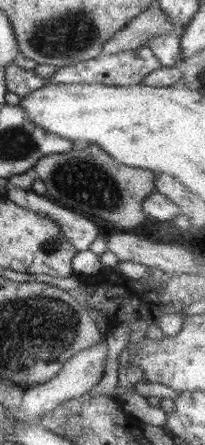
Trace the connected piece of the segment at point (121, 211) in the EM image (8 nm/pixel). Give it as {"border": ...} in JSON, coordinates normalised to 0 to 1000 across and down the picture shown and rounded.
{"border":[[[478,326],[351,335],[327,344],[200,351],[156,378],[229,420],[239,447],[434,492],[493,497],[502,517],[620,521],[707,497],[698,449],[761,429],[756,389],[722,380],[600,371]]]}

